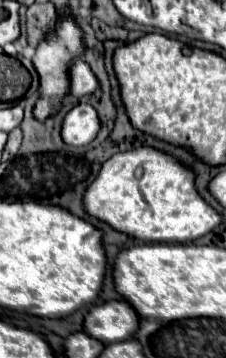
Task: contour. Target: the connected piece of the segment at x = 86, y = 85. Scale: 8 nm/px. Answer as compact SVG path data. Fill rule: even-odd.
M82 58L74 60L74 64L70 66L70 80L72 80L70 94L78 96L78 98L94 94L100 88L98 76L92 72L90 64L86 60L82 60Z

